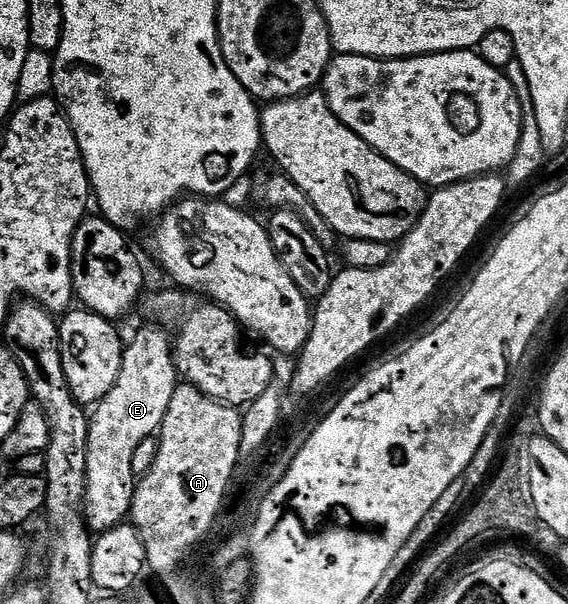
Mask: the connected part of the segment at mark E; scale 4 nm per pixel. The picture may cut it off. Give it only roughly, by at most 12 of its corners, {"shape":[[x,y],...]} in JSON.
{"shape":[[143,327],[89,422],[85,514],[130,516],[135,454],[179,388],[172,336]]}

